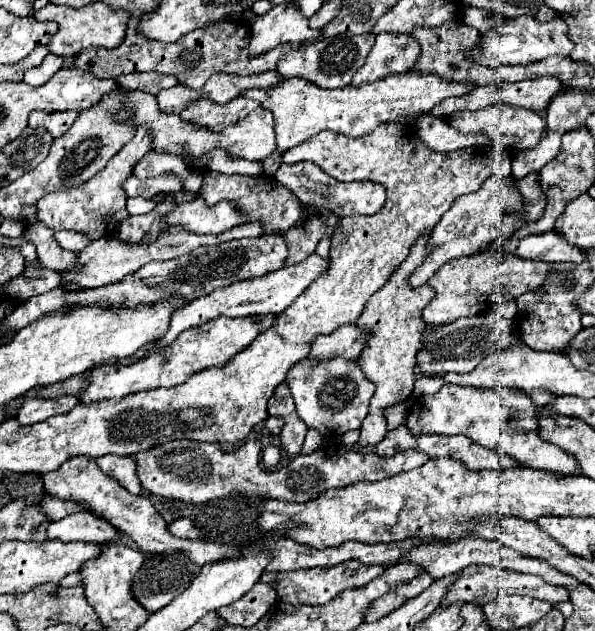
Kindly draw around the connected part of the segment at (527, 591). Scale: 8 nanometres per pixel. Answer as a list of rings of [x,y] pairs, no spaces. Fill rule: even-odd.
[[[470,565],[468,569],[462,569],[458,573],[458,581],[456,585],[446,593],[446,597],[442,599],[442,605],[450,605],[454,601],[464,601],[464,603],[474,603],[474,605],[486,605],[488,601],[492,601],[492,597],[498,595],[530,595],[542,601],[548,601],[550,605],[558,605],[562,601],[568,599],[568,591],[564,587],[556,587],[546,583],[542,577],[536,575],[524,575],[524,573],[514,573],[502,567],[486,567],[486,565]]]

